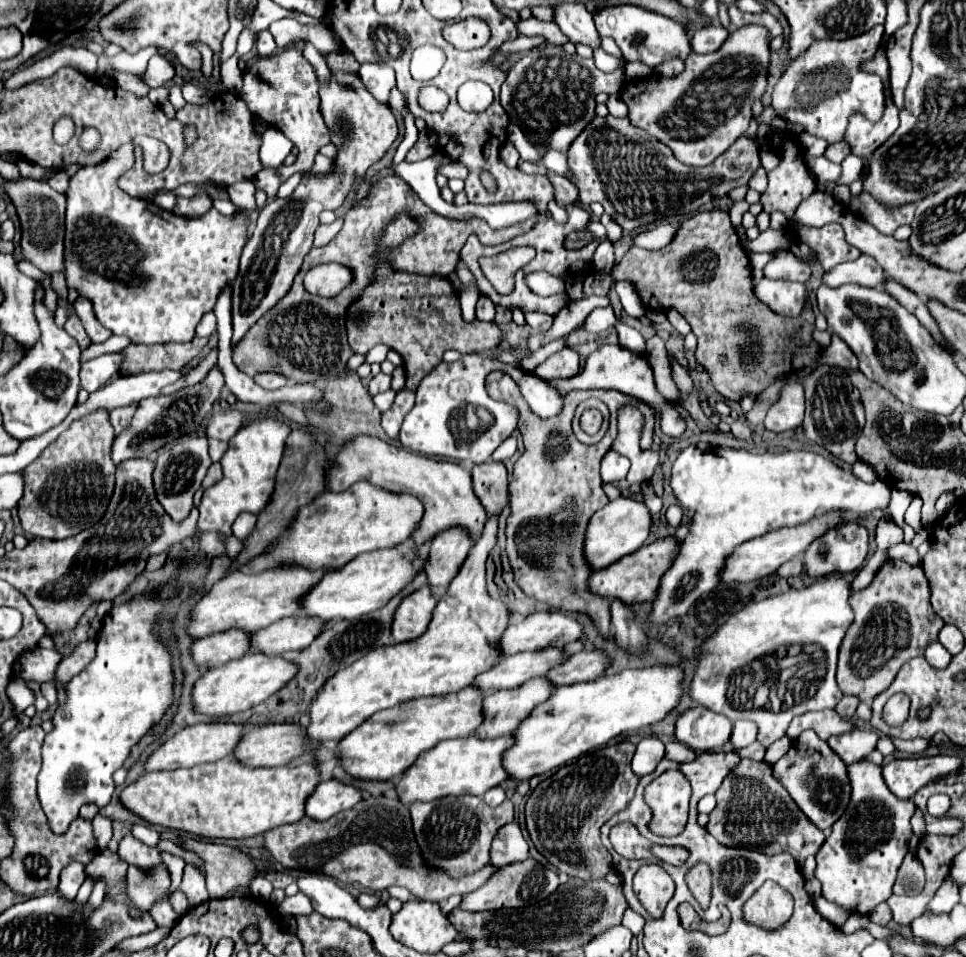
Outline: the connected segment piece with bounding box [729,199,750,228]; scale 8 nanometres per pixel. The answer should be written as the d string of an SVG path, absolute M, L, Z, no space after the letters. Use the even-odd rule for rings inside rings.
M744 199L740 202L735 202L729 210L729 216L732 225L736 228L737 226L742 225L742 217L745 212L749 209L749 204Z

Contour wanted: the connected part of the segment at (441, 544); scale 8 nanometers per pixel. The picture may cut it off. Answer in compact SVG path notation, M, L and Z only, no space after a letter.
M448 529L436 535L430 543L428 559L424 563L428 583L432 587L448 585L468 557L472 545L472 537L462 529Z

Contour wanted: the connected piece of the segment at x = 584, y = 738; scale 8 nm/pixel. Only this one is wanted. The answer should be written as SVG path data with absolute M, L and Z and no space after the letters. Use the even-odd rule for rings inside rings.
M678 667L628 669L612 677L556 687L552 695L522 719L514 731L514 743L502 753L508 779L524 781L548 773L590 749L604 747L616 735L636 731L666 717L678 705L682 693L682 671Z

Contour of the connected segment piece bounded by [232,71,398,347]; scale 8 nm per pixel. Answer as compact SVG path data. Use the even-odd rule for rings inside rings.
M332 71L330 83L320 85L320 99L320 113L330 127L332 143L340 149L336 157L336 169L332 175L326 177L302 177L300 185L288 199L276 199L260 211L256 229L240 257L238 277L234 279L232 347L266 311L270 311L290 291L304 255L312 249L320 211L338 209L352 189L356 177L364 177L368 167L374 165L390 149L398 135L394 115L388 111L386 105L378 103L362 87L362 81L356 73Z

